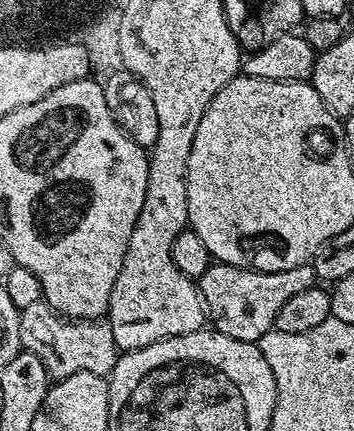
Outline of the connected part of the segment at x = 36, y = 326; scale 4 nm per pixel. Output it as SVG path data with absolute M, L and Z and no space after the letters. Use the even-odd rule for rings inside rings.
M44 299L21 310L19 339L22 350L34 353L53 379L70 377L83 371L91 371L91 375L108 378L119 356L115 335L104 320L79 321L64 317L62 313L56 313Z

